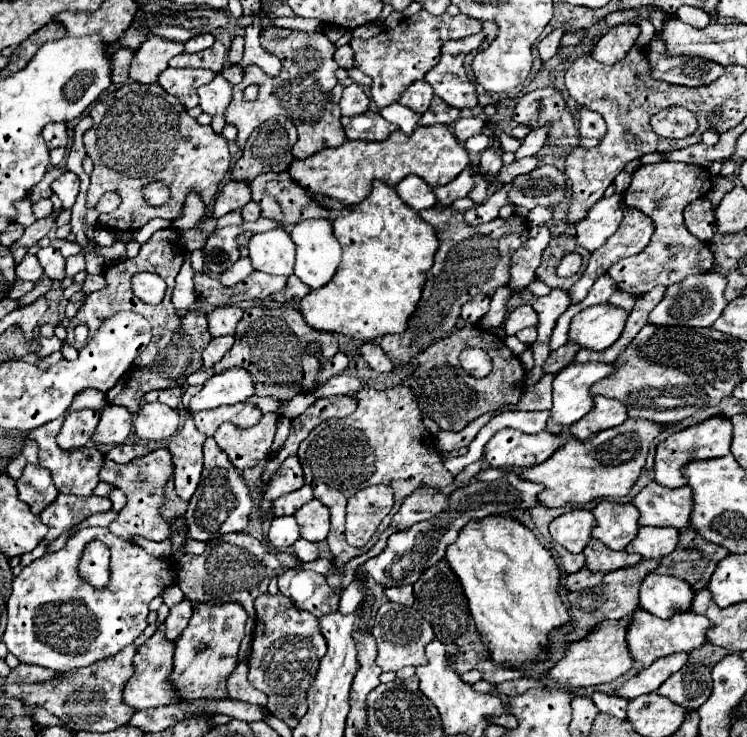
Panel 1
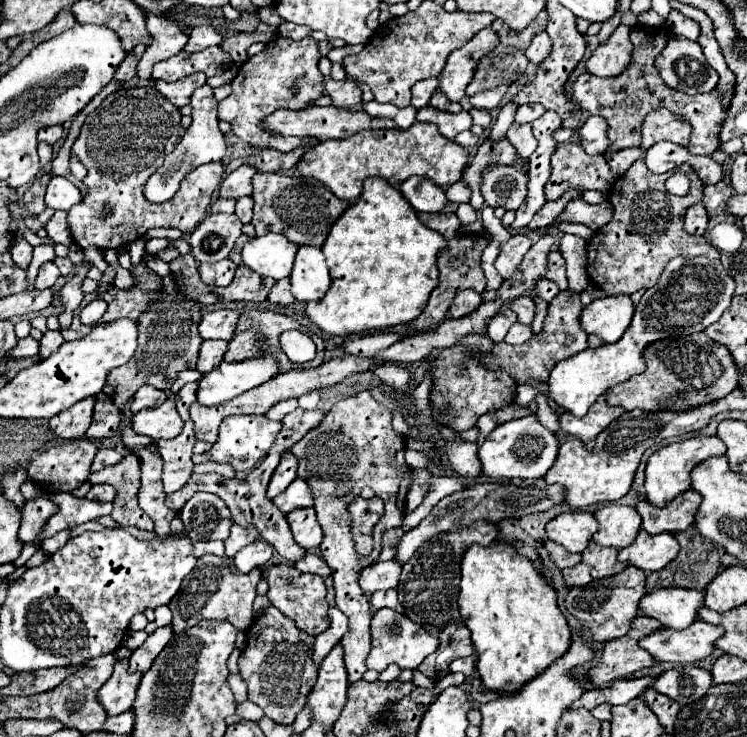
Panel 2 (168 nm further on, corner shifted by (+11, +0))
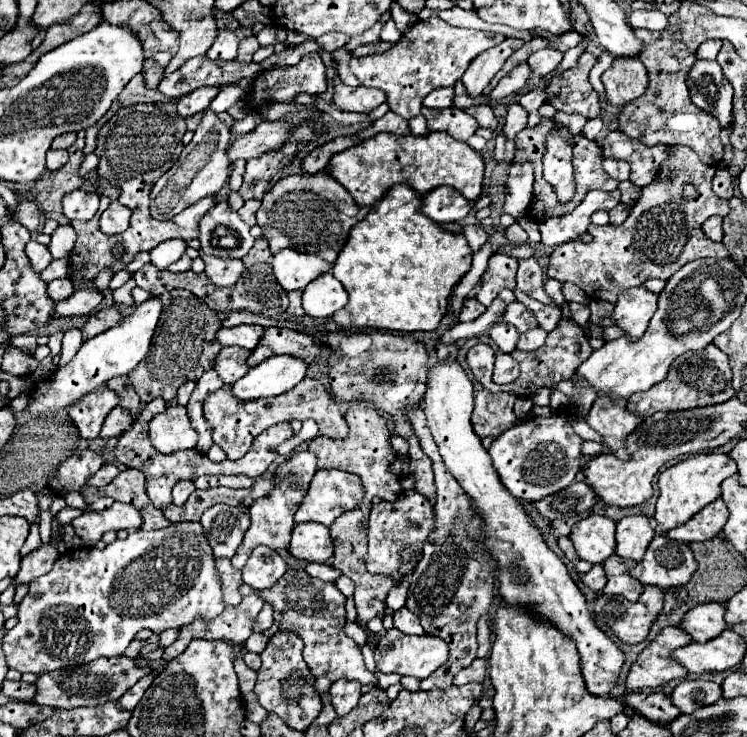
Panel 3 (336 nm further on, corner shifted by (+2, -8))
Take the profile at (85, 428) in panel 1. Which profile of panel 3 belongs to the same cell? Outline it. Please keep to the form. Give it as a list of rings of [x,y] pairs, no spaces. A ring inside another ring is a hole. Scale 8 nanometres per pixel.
[[[102,386],[98,388],[98,392],[92,392],[90,396],[78,400],[70,408],[68,416],[84,440],[94,440],[100,434],[106,414],[114,406],[118,406],[118,402],[120,402],[118,396],[108,386]]]

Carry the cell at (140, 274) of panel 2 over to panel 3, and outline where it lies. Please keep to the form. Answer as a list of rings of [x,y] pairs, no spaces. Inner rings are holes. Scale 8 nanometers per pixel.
[[[106,306],[106,308],[94,312],[94,314],[88,318],[88,322],[82,326],[82,336],[84,336],[84,340],[92,338],[94,334],[102,334],[104,330],[108,330],[108,328],[120,324],[122,318],[124,318],[124,314],[122,314],[116,306]]]

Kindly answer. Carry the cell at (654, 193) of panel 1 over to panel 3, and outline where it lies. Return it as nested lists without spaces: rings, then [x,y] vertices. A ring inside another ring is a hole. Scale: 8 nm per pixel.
[[[670,146],[668,158],[664,160],[658,176],[654,182],[642,186],[642,194],[636,200],[636,204],[630,210],[630,216],[626,218],[624,224],[614,226],[614,224],[606,224],[606,226],[590,226],[588,232],[594,236],[594,242],[584,244],[580,240],[572,240],[566,244],[560,244],[554,248],[552,256],[550,256],[550,264],[548,264],[548,276],[556,278],[560,282],[574,282],[578,284],[590,298],[600,298],[600,300],[608,300],[608,302],[616,302],[618,294],[626,288],[636,288],[642,286],[646,280],[650,278],[662,278],[668,280],[676,270],[680,270],[686,262],[690,260],[698,260],[698,258],[726,258],[728,250],[724,248],[724,244],[716,244],[710,238],[704,236],[704,232],[700,230],[702,222],[710,216],[726,216],[730,212],[728,200],[718,198],[712,192],[712,176],[714,176],[714,166],[702,164],[698,160],[698,156],[694,154],[692,148],[686,146]],[[686,182],[692,182],[698,190],[698,198],[688,202],[682,198],[682,186]]]

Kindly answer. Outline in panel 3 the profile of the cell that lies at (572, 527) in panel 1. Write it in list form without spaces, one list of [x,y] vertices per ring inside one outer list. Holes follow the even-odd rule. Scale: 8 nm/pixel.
[[[588,516],[572,526],[570,540],[578,556],[590,564],[604,562],[616,546],[614,520],[604,516]]]

